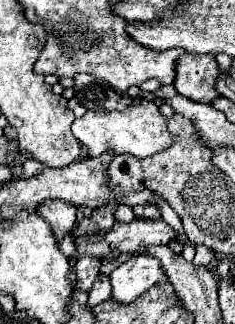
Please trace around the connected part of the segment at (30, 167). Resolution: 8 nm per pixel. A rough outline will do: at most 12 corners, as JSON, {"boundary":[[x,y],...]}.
{"boundary":[[35,159],[25,161],[21,167],[23,179],[43,173],[45,165]]}

